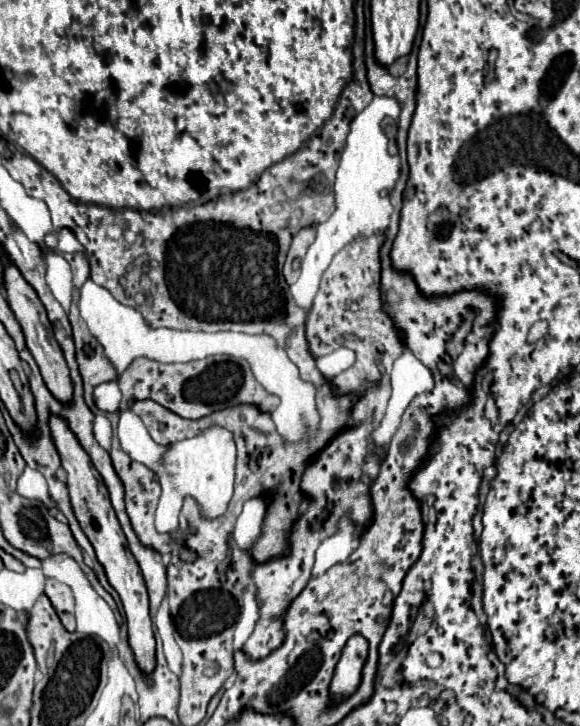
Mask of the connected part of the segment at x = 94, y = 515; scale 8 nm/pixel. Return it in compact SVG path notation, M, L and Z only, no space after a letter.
M53 416L49 420L49 424L51 424L53 440L55 440L55 446L59 450L63 468L67 472L67 486L69 486L69 496L71 496L73 512L75 512L75 516L77 516L83 532L85 532L85 536L93 544L97 560L105 568L109 584L117 590L117 594L121 598L121 604L123 604L123 610L125 610L125 616L127 616L127 626L129 626L129 646L133 648L137 666L143 672L151 672L153 664L155 664L155 638L153 638L153 626L151 626L151 618L149 618L147 588L145 588L139 564L133 558L133 554L129 552L125 534L123 534L123 530L119 526L119 520L117 520L117 516L113 512L113 506L109 502L107 488L105 488L99 472L91 464L89 456L77 444L77 438L73 436L73 432L67 428L67 424L61 418Z

